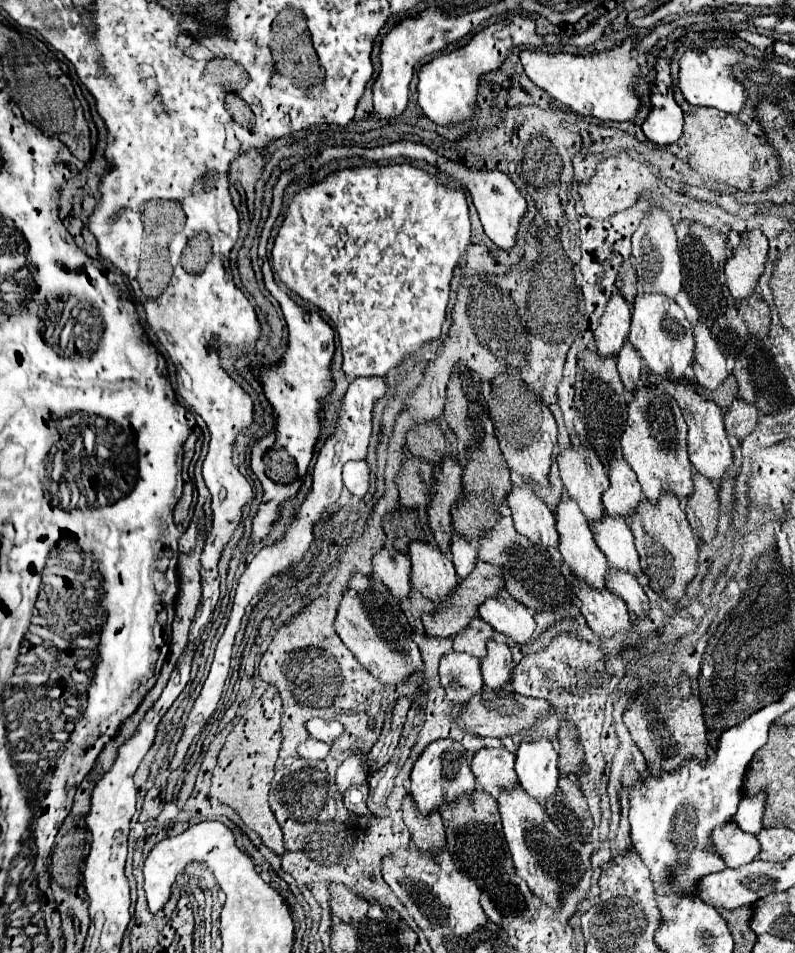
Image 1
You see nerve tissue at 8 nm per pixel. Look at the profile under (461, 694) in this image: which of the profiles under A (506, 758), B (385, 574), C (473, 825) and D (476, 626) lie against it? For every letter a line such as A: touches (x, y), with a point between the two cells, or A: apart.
A: apart
B: apart
C: apart
D: touches (468, 653)

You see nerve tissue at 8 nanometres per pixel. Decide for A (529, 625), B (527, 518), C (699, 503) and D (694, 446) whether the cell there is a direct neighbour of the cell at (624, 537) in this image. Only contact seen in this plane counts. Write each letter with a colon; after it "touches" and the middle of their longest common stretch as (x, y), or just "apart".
A: apart
B: apart
C: apart
D: apart

